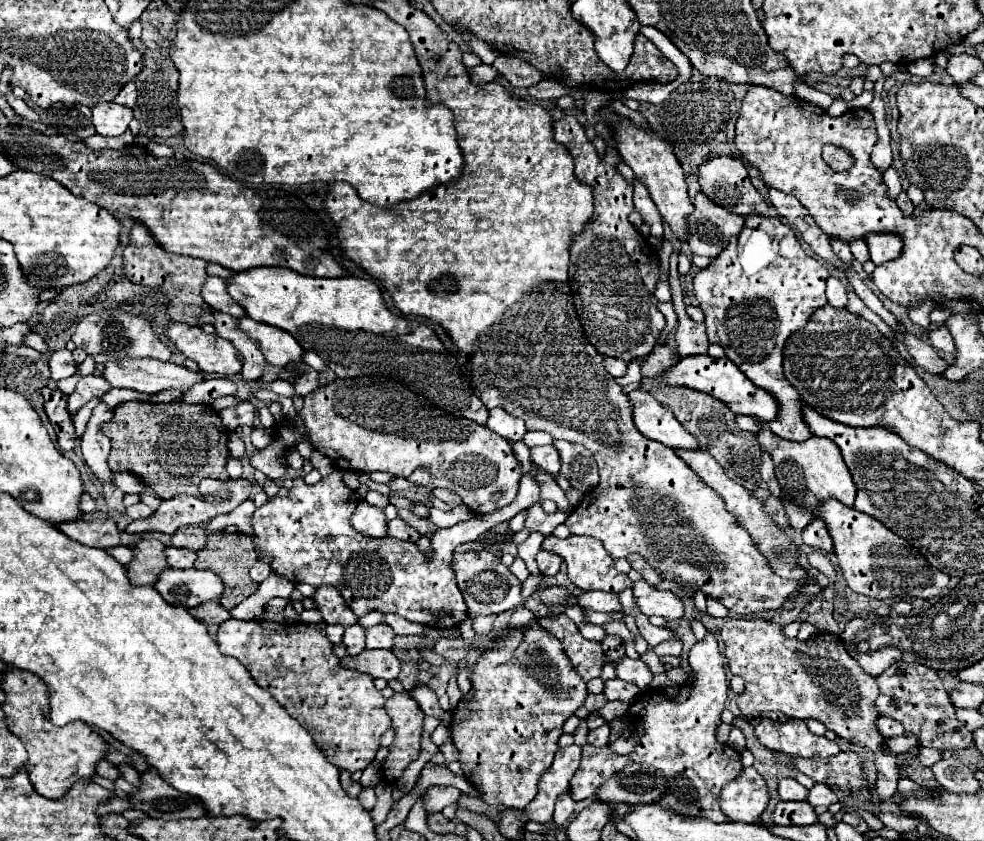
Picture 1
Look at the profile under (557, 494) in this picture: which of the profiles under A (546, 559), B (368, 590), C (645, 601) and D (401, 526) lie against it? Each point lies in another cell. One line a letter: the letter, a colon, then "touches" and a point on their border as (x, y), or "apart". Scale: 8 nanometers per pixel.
A: apart
B: touches (539, 484)
C: apart
D: apart

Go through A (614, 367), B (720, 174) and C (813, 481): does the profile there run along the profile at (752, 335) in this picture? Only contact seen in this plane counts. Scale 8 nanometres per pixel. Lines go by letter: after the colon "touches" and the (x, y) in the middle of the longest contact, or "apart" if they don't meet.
A: apart
B: touches (757, 213)
C: touches (785, 438)

